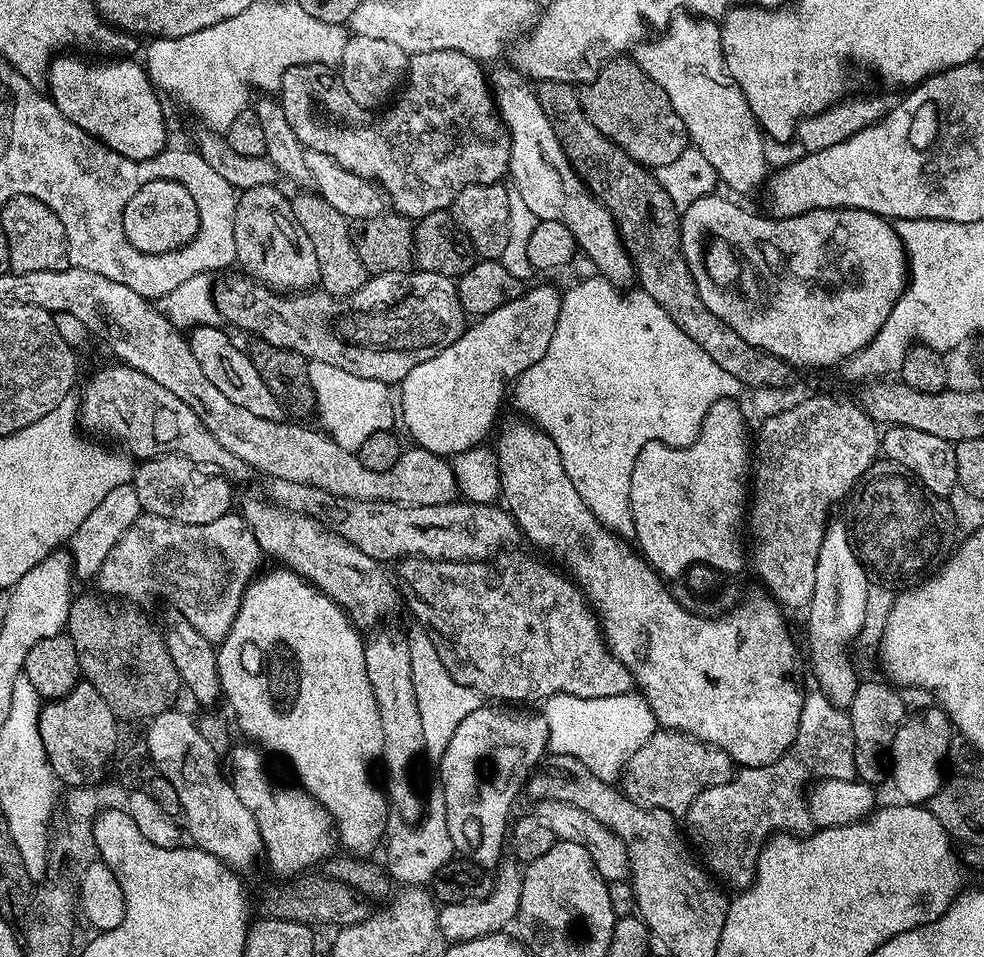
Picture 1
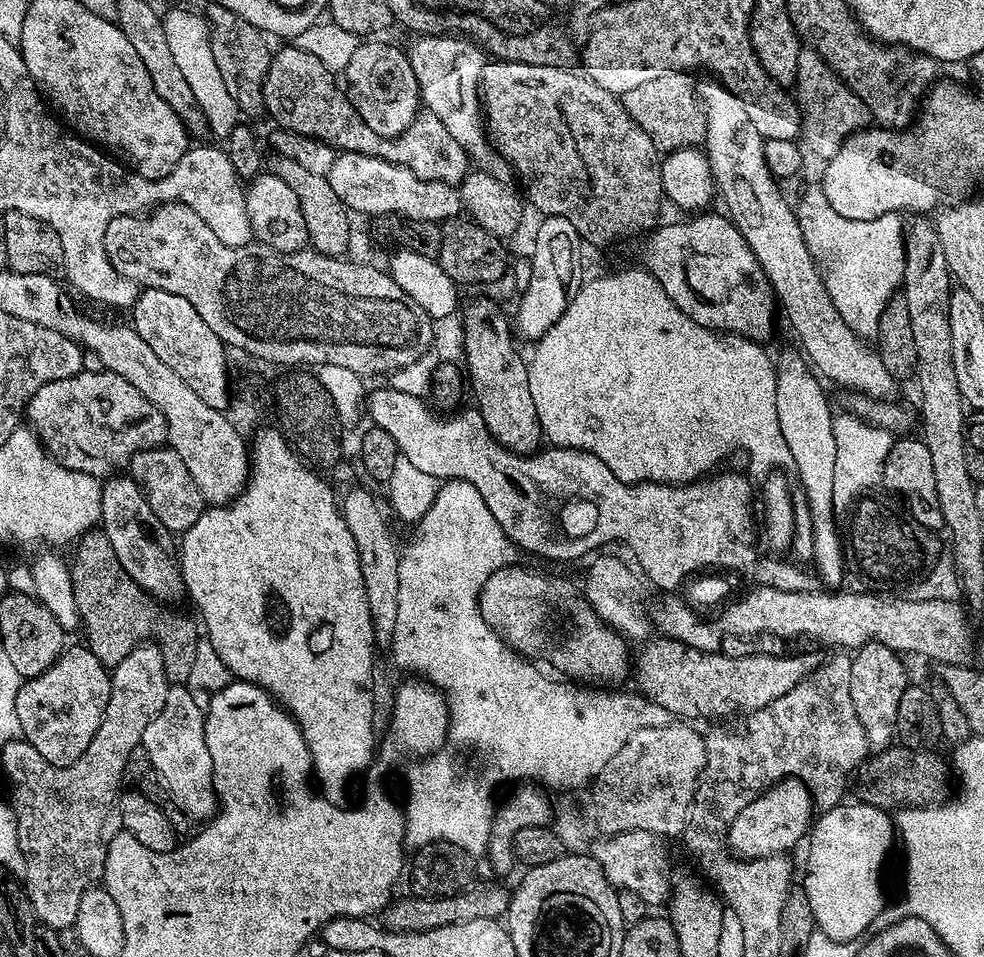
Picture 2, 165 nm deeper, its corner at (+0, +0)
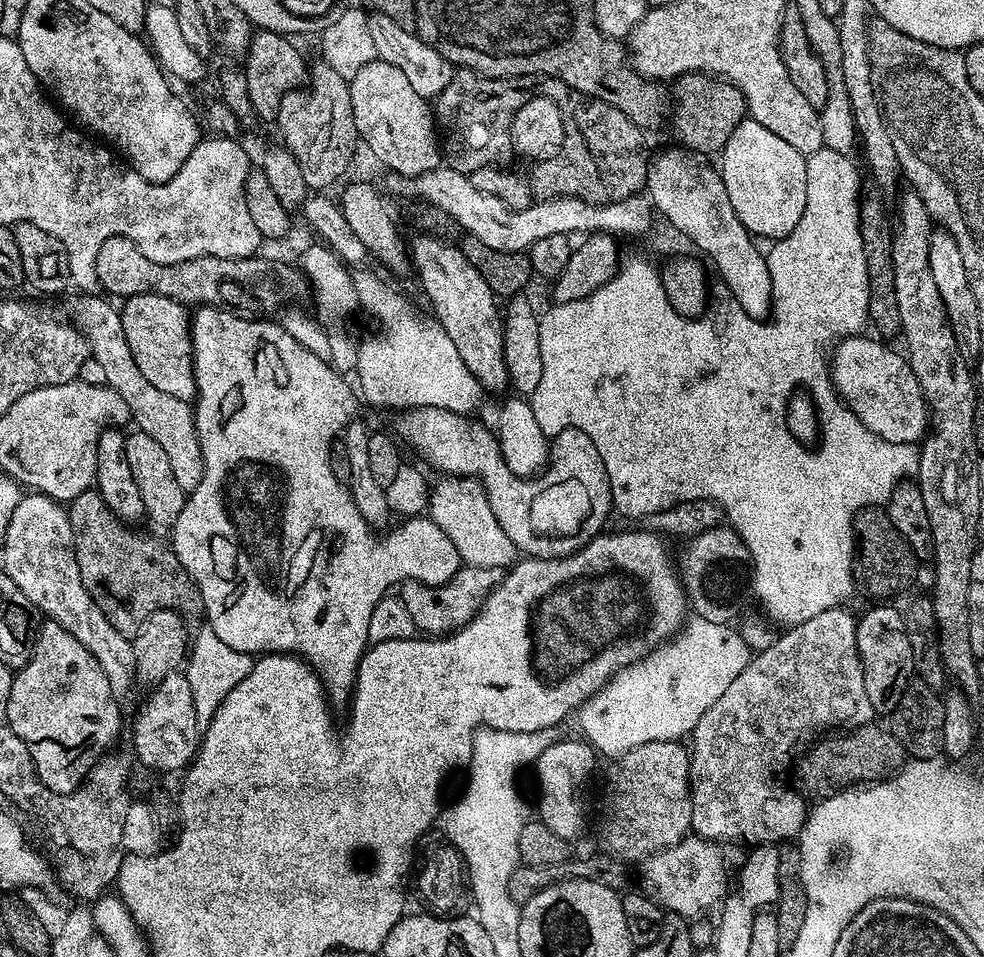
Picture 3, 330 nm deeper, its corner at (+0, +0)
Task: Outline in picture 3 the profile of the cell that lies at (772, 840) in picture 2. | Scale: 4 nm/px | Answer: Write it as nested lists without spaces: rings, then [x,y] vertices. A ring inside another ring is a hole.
[[[695,834],[679,840],[674,846],[656,852],[639,865],[640,884],[645,896],[655,900],[669,913],[685,918],[696,918],[700,908],[714,909],[730,892],[728,864],[724,852],[711,839]]]

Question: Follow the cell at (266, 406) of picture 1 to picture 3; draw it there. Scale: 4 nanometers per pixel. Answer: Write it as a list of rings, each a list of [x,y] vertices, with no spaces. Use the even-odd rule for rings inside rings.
[[[143,292],[129,296],[119,309],[122,318],[122,334],[130,354],[142,370],[142,378],[150,386],[158,386],[162,394],[174,394],[174,398],[196,399],[196,375],[192,369],[192,337],[190,335],[190,312],[177,300],[166,298],[157,292]]]

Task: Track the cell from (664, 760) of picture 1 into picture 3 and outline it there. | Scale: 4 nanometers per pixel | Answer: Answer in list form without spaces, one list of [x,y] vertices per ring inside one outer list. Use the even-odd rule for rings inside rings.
[[[651,740],[615,761],[616,769],[608,780],[608,821],[604,824],[604,840],[609,853],[617,852],[624,860],[640,862],[689,835],[694,797],[690,787],[690,752],[682,745],[675,740]]]

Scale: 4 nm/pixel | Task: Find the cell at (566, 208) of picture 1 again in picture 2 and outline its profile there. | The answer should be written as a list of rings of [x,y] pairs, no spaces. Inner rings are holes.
[[[420,34],[406,55],[418,82],[420,99],[427,111],[433,112],[450,130],[450,138],[458,142],[481,169],[496,180],[507,181],[510,165],[499,155],[486,135],[486,124],[482,119],[482,97],[480,95],[480,73],[483,72],[486,56],[473,41],[456,34]]]

